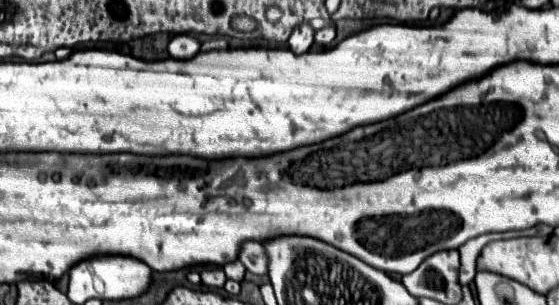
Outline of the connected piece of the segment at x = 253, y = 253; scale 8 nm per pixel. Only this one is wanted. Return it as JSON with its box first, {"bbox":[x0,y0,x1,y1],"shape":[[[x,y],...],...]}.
{"bbox":[240,241,268,275],"shape":[[[256,241],[244,243],[244,247],[240,251],[240,261],[254,275],[266,275],[268,273],[268,255],[266,255],[266,249],[264,249],[264,245],[260,245]]]}

